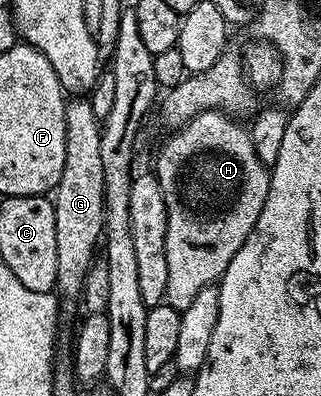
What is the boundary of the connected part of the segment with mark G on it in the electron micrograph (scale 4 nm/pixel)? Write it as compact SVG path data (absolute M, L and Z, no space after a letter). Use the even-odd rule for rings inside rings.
M75 97L67 101L66 107L66 137L65 165L62 175L53 193L55 203L54 218L57 234L57 279L55 289L64 302L78 302L83 295L83 284L87 273L96 262L95 248L100 248L101 236L104 234L104 175L101 150L101 121L93 113L90 100Z

